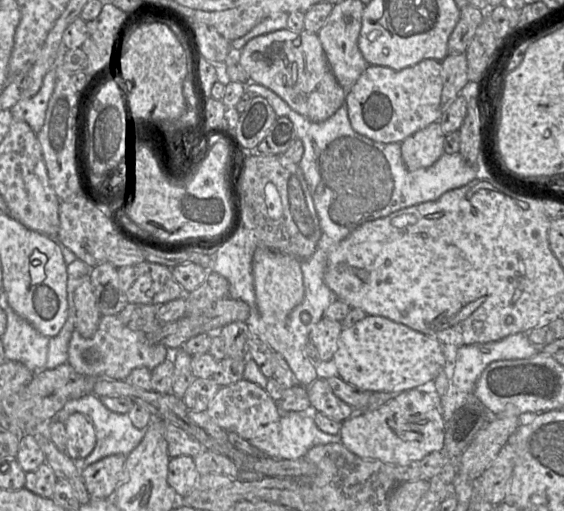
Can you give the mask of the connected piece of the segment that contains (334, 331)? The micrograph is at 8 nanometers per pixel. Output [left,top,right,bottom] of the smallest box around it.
[309,317,343,361]

